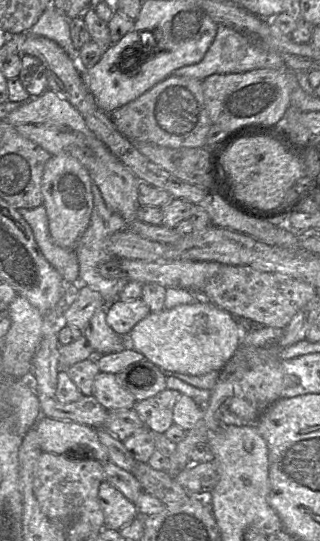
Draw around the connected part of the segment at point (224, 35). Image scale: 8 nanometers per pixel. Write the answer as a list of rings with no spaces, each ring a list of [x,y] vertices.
[[[220,24],[217,27],[216,36],[203,59],[197,64],[176,69],[172,75],[191,77],[202,81],[214,74],[244,73],[263,68],[286,70],[287,67],[278,54],[259,47],[239,32]]]

